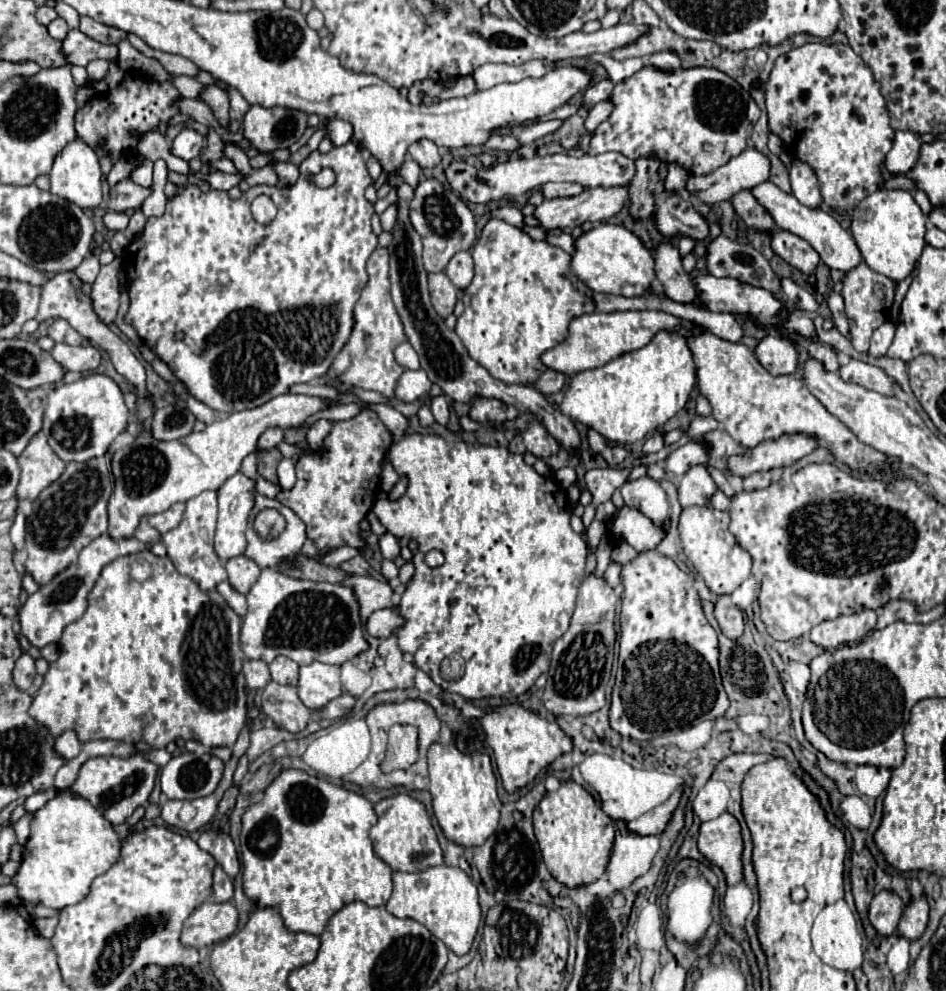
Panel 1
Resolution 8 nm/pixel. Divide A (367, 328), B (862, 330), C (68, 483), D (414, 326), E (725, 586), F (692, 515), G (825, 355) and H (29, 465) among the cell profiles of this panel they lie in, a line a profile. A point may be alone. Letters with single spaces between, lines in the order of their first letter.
A
B
C
D
E F
G
H

